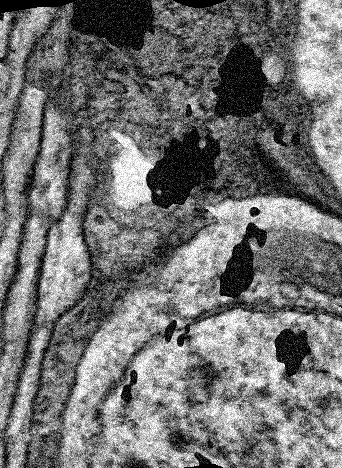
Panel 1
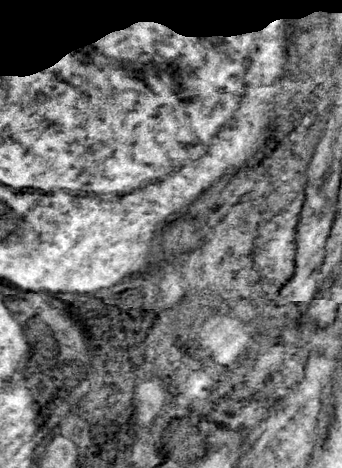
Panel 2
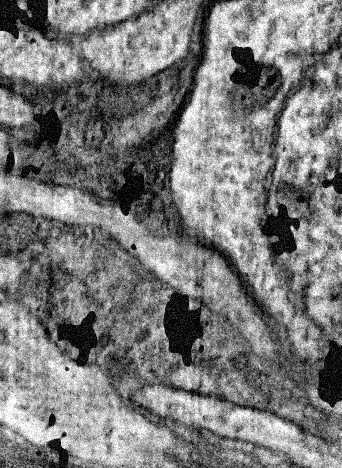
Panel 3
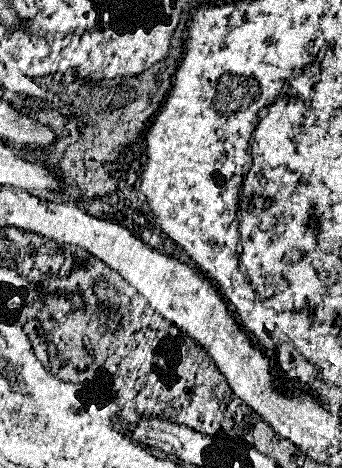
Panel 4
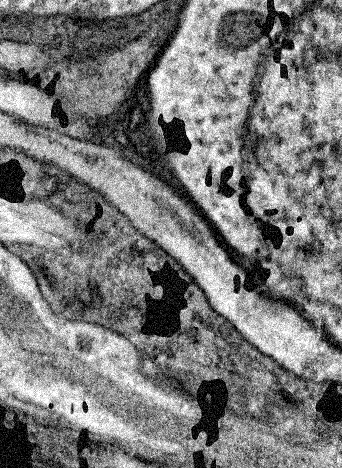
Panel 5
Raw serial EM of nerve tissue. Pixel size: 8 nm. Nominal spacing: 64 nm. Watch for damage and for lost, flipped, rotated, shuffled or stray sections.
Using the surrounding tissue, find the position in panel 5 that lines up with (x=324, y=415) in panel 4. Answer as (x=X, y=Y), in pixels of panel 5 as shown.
(x=308, y=332)

